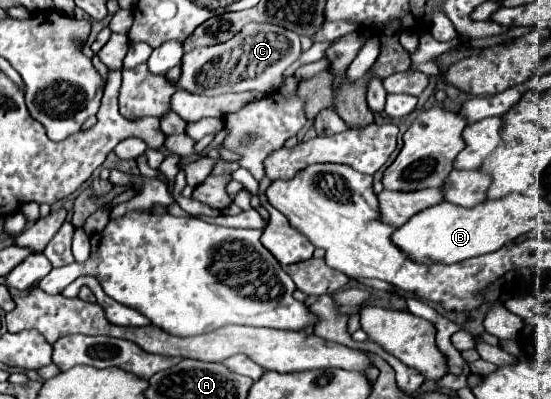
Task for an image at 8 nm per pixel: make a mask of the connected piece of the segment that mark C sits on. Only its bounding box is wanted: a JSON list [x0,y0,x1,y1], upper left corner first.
[178,22,300,96]

